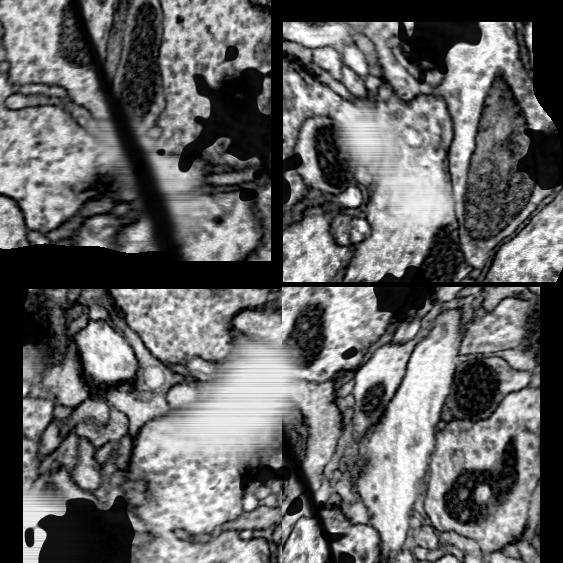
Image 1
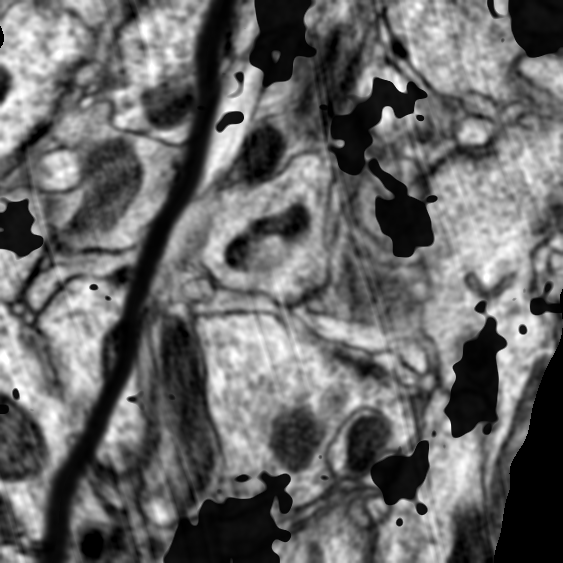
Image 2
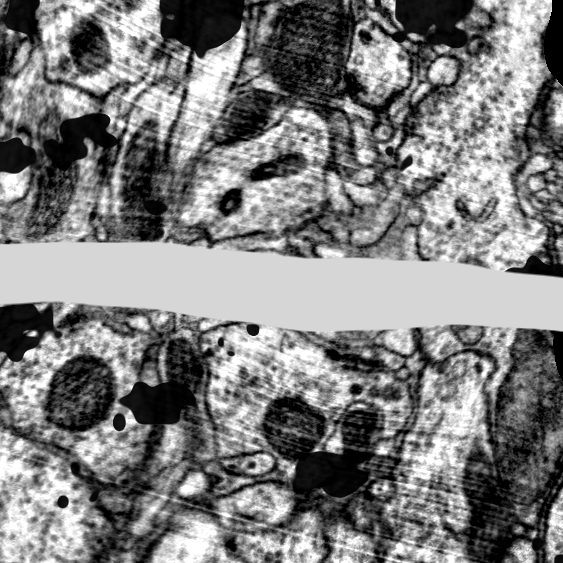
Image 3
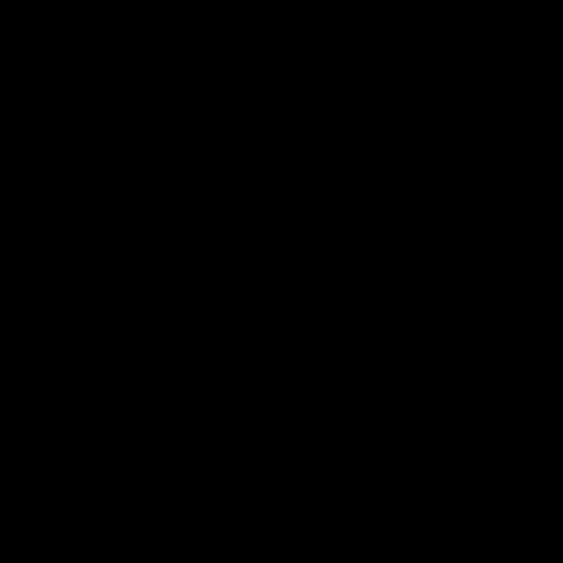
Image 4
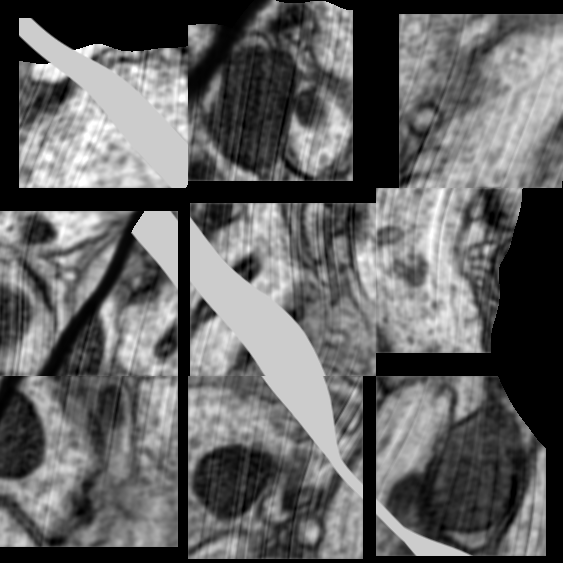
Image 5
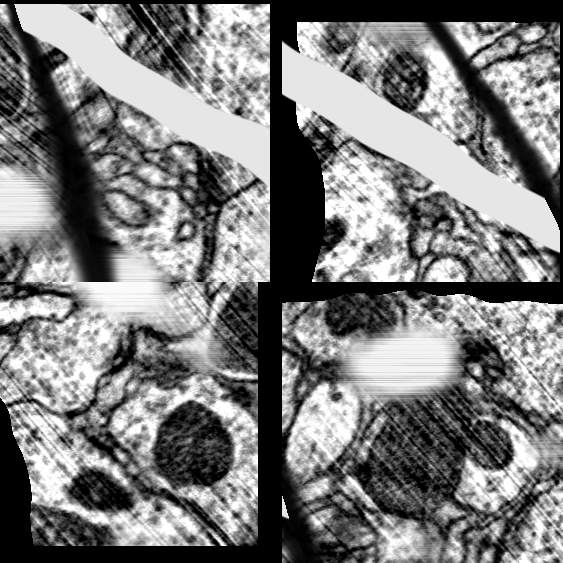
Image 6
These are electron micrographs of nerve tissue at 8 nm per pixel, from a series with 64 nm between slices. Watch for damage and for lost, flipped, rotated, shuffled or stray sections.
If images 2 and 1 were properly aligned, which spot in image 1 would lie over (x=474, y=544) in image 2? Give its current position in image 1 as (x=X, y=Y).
(x=445, y=247)

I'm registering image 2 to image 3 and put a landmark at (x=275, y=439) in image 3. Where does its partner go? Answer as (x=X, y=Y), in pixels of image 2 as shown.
(x=277, y=451)

